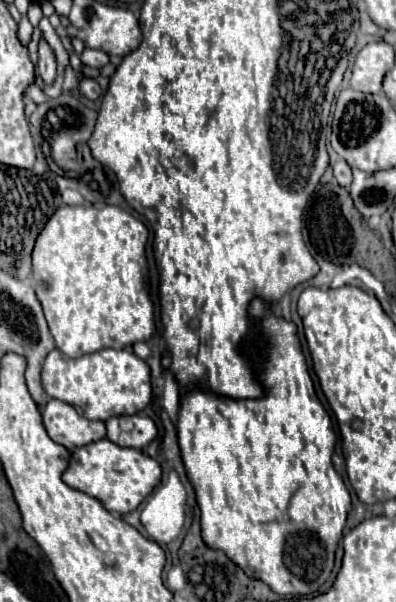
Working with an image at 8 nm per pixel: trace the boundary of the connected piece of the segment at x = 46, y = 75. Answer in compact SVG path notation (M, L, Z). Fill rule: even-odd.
M40 39L38 43L38 73L44 83L52 83L56 77L56 57L46 39Z

